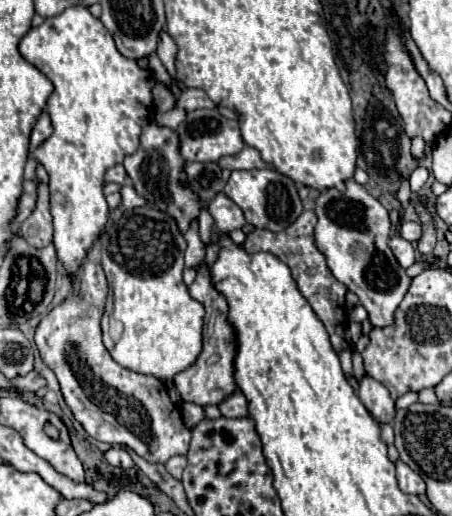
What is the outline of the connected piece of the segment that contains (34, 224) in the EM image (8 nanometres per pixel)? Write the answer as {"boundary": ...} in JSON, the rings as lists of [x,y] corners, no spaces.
{"boundary":[[[39,180],[35,182],[37,182],[37,206],[33,214],[19,226],[19,232],[29,244],[41,248],[51,242],[53,226],[51,226],[51,214],[49,214],[49,188]]]}

